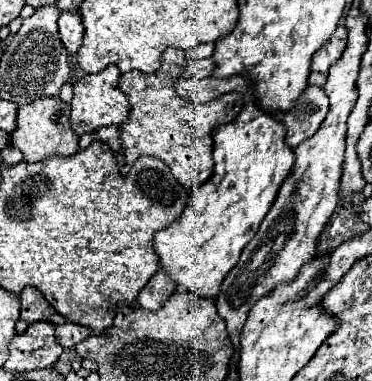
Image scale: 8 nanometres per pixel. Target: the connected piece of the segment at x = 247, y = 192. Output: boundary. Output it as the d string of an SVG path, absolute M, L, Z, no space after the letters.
M253 101L247 103L247 105L243 107L243 111L241 111L231 123L219 125L219 127L215 129L215 133L213 133L213 143L215 143L215 147L213 147L213 149L215 149L215 151L213 151L213 159L215 159L215 173L213 173L213 177L211 177L207 183L203 183L199 189L191 191L187 209L181 213L181 217L179 217L177 221L173 221L169 227L165 227L165 229L161 229L161 231L155 233L155 253L159 255L159 265L169 271L171 279L175 279L177 285L187 287L189 291L197 291L197 293L203 295L203 297L215 297L215 295L219 293L221 281L225 279L225 275L233 269L233 265L235 265L237 259L241 257L243 247L245 247L245 245L253 239L253 235L257 233L257 227L261 225L261 221L263 221L265 215L269 213L271 205L275 203L275 197L277 197L277 191L279 191L281 183L285 181L285 177L289 175L289 171L291 171L293 165L295 165L295 153L293 153L293 149L291 149L289 145L285 145L285 135L287 135L287 127L285 127L281 121L275 121L269 113L265 113L265 111L263 111L257 103L253 103Z

